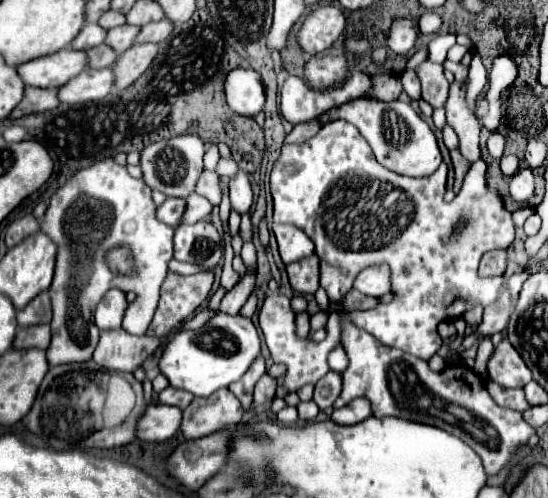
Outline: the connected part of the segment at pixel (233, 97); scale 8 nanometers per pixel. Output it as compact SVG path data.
M236 68L226 76L226 100L228 106L242 116L256 116L264 110L264 84L252 68Z

